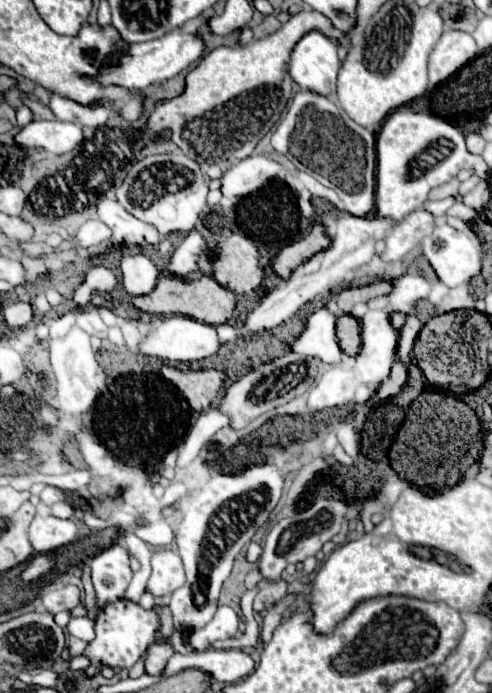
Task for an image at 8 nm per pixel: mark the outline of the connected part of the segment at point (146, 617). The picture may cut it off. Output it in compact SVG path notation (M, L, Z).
M117 600L109 604L109 608L101 608L95 618L95 632L97 638L87 646L85 654L91 658L91 666L85 670L85 674L93 676L101 672L103 666L111 668L131 668L139 656L145 656L145 672L147 674L161 674L165 668L165 662L169 656L177 652L191 652L193 648L189 644L177 644L177 634L171 636L171 642L157 642L155 632L159 628L159 608L143 610L139 604L133 604L129 600Z

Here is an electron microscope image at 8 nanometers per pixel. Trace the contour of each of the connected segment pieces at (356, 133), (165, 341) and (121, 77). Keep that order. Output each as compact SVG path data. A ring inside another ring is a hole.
M299 92L295 94L291 108L287 110L285 120L277 126L273 138L273 148L289 158L301 172L317 178L321 184L333 188L345 204L345 210L353 216L367 216L375 206L375 136L349 120L347 112L337 108L325 96L313 96L313 92Z
M169 316L169 318L159 318L155 328L139 342L137 348L143 356L159 358L165 362L195 362L215 354L219 350L219 340L215 328L209 324L201 324L199 320L187 316Z
M175 28L157 40L129 44L129 50L123 56L119 56L117 66L101 68L99 80L103 84L117 84L117 86L131 88L131 90L145 90L151 84L159 84L159 82L165 82L165 80L177 76L189 64L199 60L203 54L205 54L205 42L203 42L201 34L197 34L197 32L185 34L179 28Z

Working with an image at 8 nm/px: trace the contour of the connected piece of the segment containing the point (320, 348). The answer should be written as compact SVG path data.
M321 308L309 316L305 332L293 342L293 352L329 362L333 350L341 350L335 338L335 314Z

